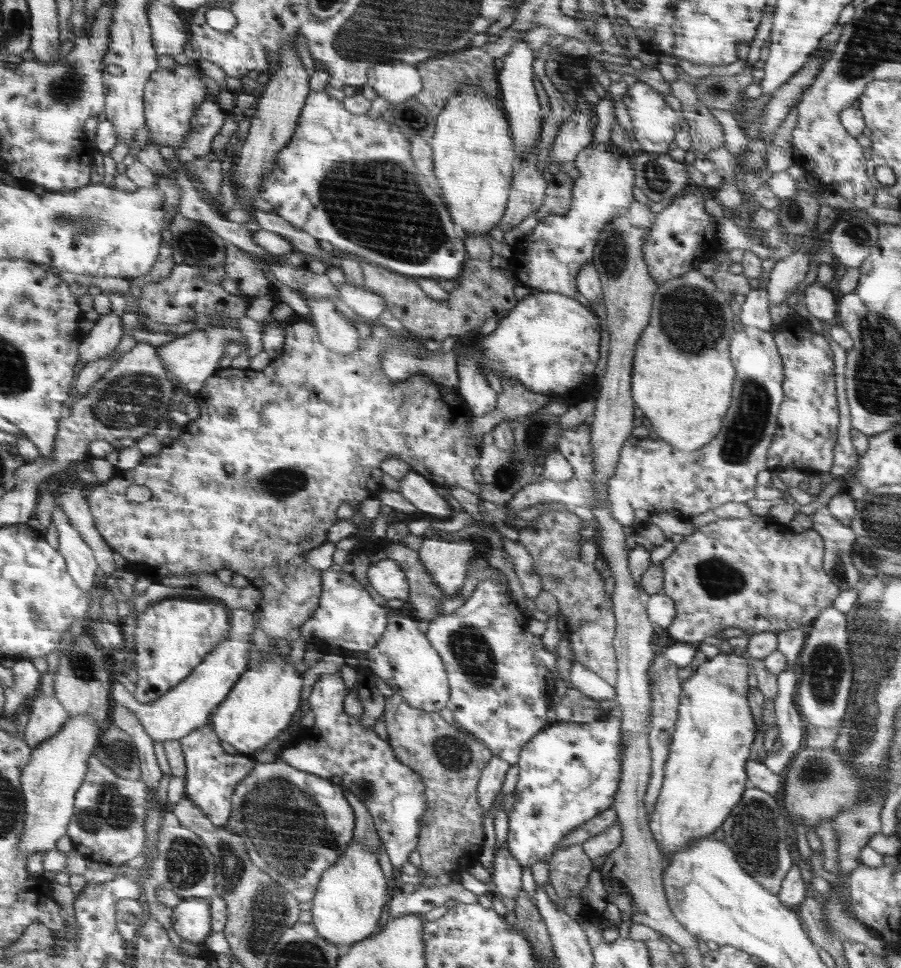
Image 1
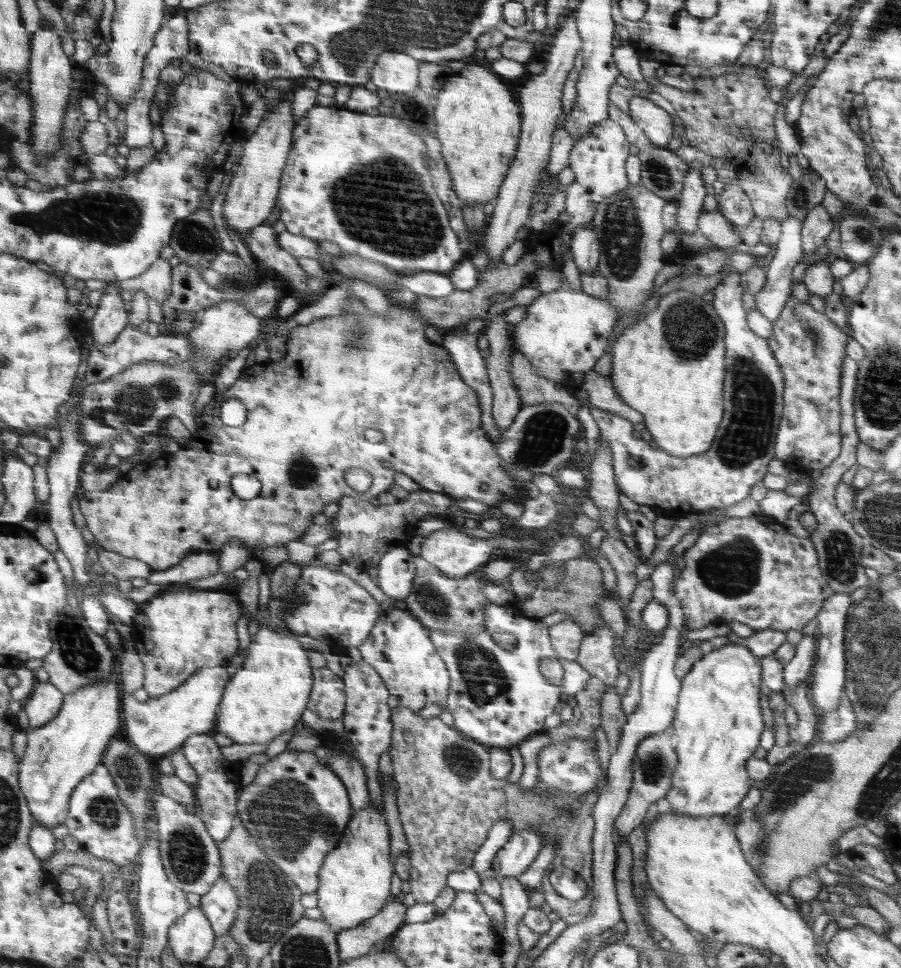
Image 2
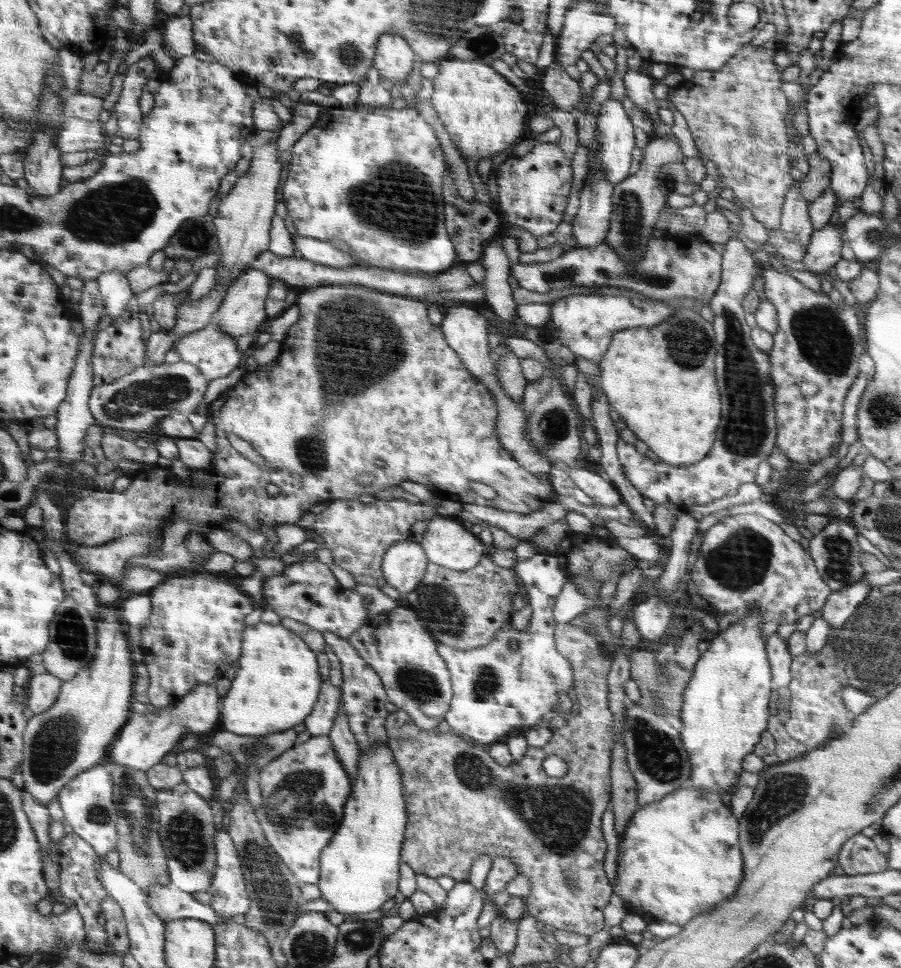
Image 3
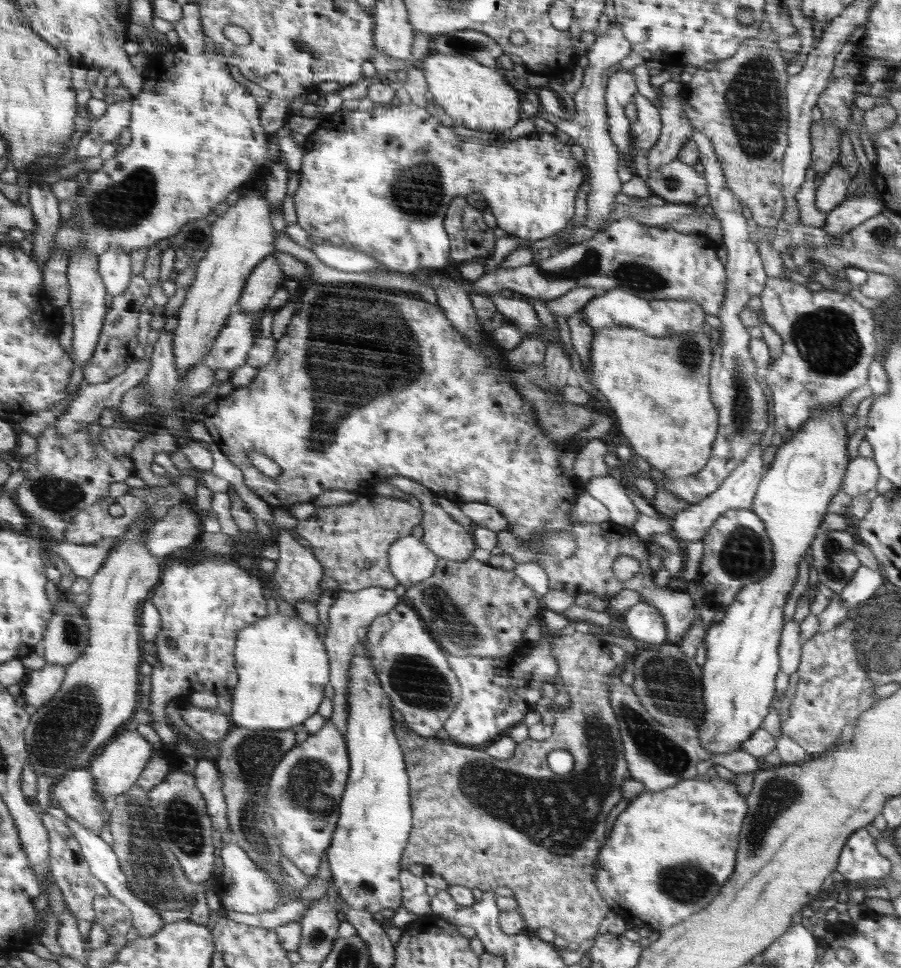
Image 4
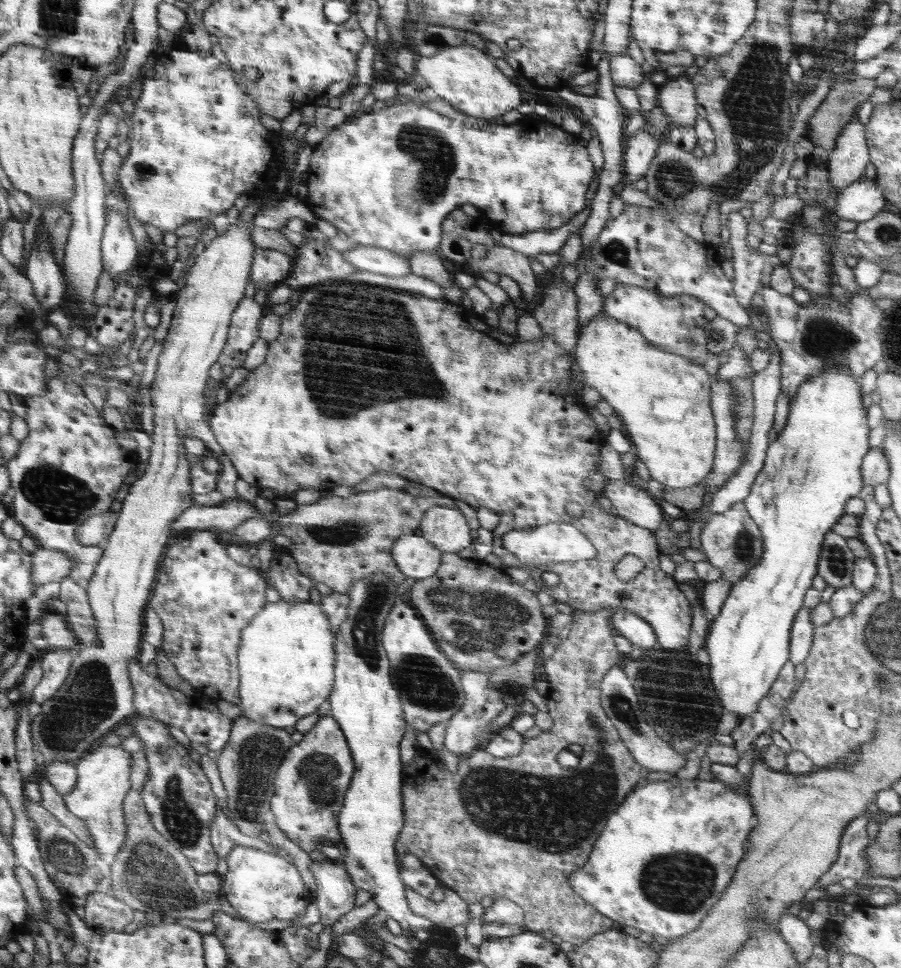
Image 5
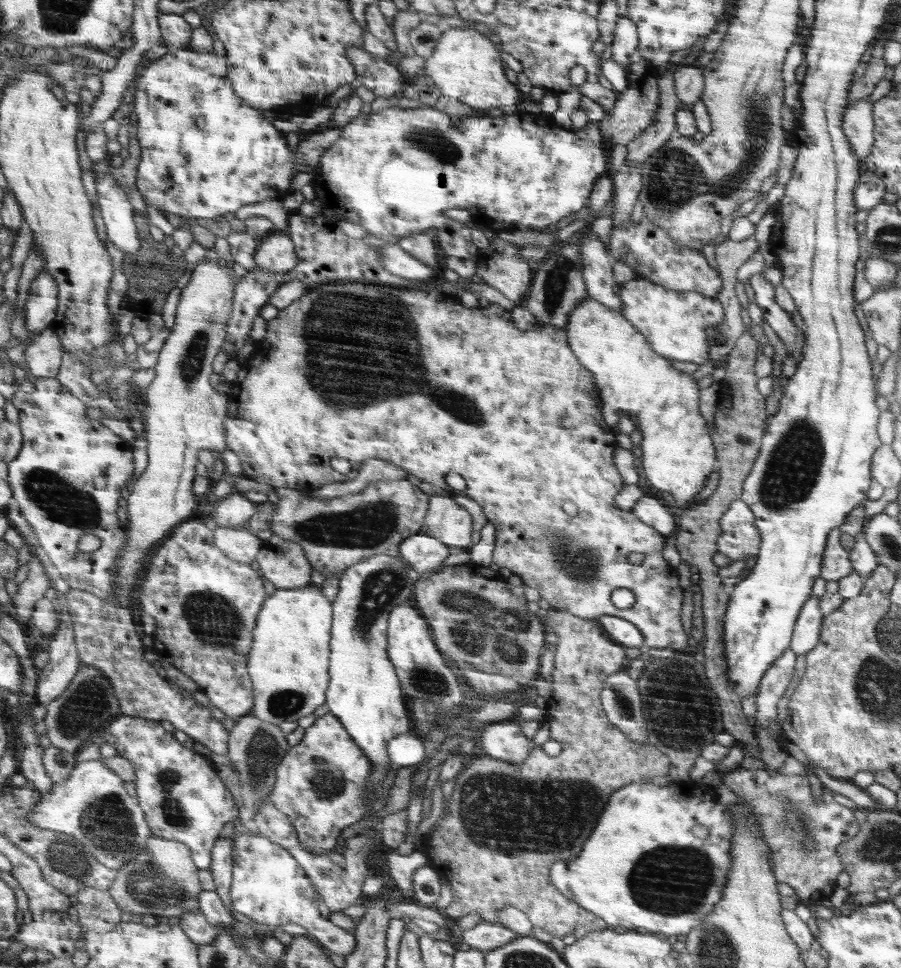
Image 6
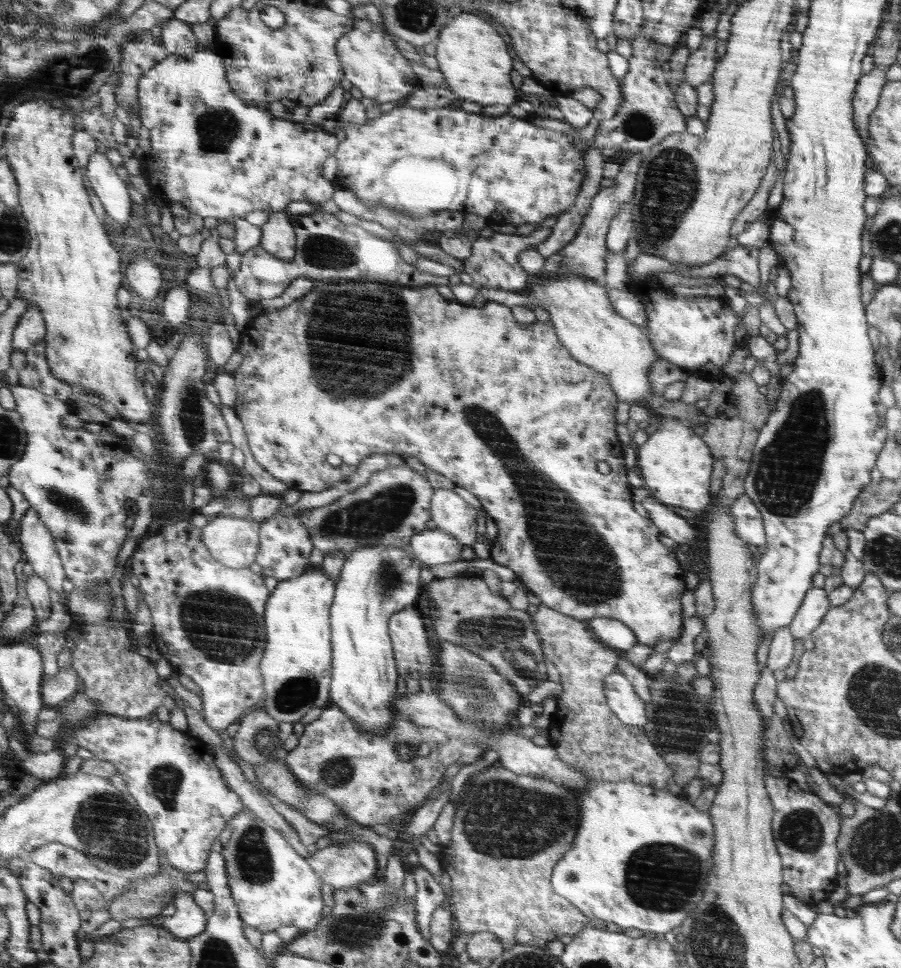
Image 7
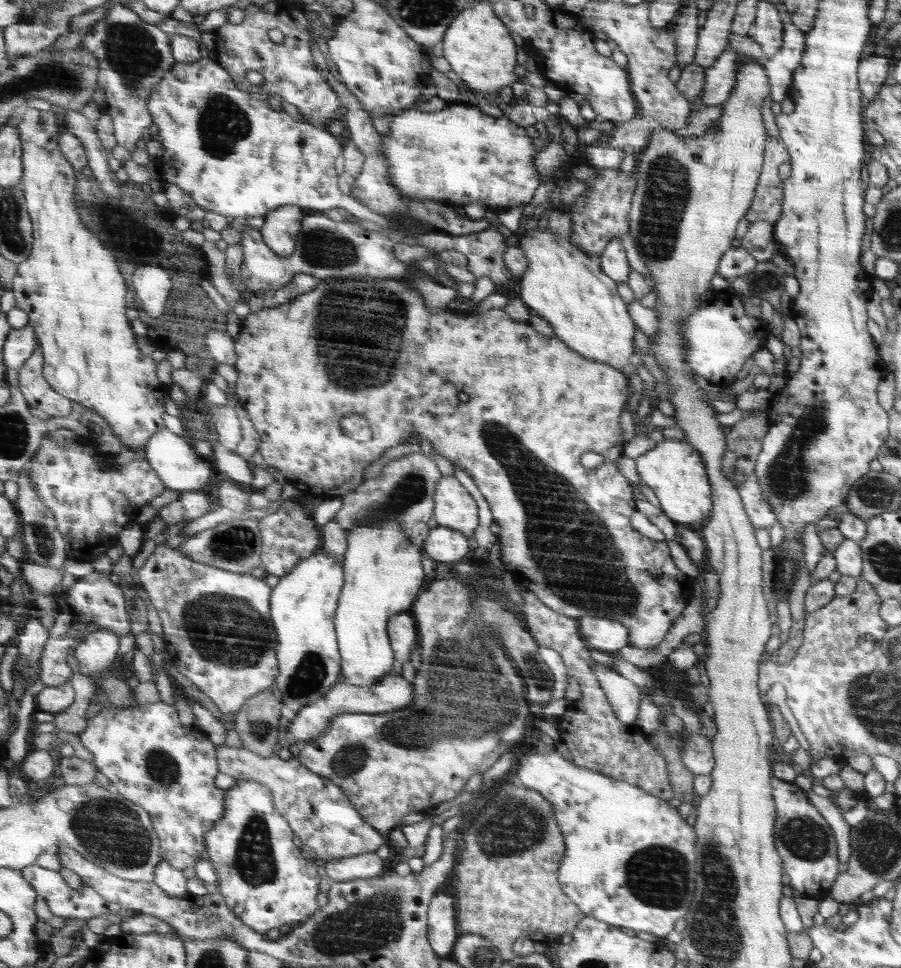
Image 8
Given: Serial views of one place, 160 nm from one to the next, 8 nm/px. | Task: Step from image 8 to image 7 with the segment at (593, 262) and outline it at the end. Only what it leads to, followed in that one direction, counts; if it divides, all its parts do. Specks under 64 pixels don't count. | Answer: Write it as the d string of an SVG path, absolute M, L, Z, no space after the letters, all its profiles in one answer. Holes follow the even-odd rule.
M568 274L546 282L542 282L538 277L532 277L530 283L531 289L527 294L502 289L493 290L488 287L481 287L479 292L488 301L496 301L509 308L513 306L545 308L564 348L567 348L576 360L607 377L619 399L616 420L620 424L626 424L630 406L632 404L647 406L646 398L652 394L646 374L650 364L656 360L656 354L646 331L627 317L623 317L611 303L607 287L594 280Z

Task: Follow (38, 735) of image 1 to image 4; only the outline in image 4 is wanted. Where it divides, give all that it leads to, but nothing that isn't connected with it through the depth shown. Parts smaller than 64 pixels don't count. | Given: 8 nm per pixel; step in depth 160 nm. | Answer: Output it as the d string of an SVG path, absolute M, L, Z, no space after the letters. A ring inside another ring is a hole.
M46 664L41 670L31 672L23 692L27 703L39 708L50 702L60 692L66 675L67 668L64 665Z

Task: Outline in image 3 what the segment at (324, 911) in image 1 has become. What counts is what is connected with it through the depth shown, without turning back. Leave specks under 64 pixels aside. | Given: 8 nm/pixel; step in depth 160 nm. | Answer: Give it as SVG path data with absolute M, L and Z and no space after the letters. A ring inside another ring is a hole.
M378 743L373 749L361 750L360 767L358 767L357 777L351 783L352 800L348 800L348 812L343 812L342 824L336 830L336 840L328 843L328 852L324 852L324 860L320 861L320 868L324 868L324 876L319 876L321 897L333 904L335 911L341 912L347 919L351 917L377 916L378 910L384 908L384 904L388 904L388 900L392 900L394 896L400 896L400 864L402 860L402 846L404 846L404 835L407 823L406 803L403 797L403 782L401 781L401 770L395 762L394 753L387 744Z

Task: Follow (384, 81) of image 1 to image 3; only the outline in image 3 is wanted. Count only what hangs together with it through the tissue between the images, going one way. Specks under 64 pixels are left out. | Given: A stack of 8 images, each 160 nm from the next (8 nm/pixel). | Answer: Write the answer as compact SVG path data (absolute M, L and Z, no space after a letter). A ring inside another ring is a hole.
M388 32L378 41L374 66L380 76L394 84L404 84L415 70L418 63L416 54L406 40L394 32Z

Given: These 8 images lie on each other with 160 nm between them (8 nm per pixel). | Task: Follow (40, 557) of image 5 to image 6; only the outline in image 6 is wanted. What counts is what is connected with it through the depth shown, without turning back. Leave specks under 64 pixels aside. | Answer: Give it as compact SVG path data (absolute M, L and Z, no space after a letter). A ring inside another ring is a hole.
M34 556L30 562L28 578L20 585L14 596L14 606L22 623L31 626L37 604L46 598L53 581L44 569L44 563Z

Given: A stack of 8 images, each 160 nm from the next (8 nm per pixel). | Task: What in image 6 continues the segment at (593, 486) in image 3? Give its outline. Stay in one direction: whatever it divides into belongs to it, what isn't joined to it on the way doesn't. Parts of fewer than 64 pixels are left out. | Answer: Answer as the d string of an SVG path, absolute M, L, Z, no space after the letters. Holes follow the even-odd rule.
M648 491L642 499L638 499L631 512L644 524L651 525L665 536L672 535L677 529L666 504L652 491Z

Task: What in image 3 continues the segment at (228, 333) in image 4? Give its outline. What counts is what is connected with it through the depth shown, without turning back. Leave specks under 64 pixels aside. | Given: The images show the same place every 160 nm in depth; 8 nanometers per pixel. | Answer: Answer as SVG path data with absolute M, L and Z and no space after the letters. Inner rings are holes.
M209 323L174 343L182 361L196 365L210 380L228 376L243 365L246 354L236 347L236 339Z

